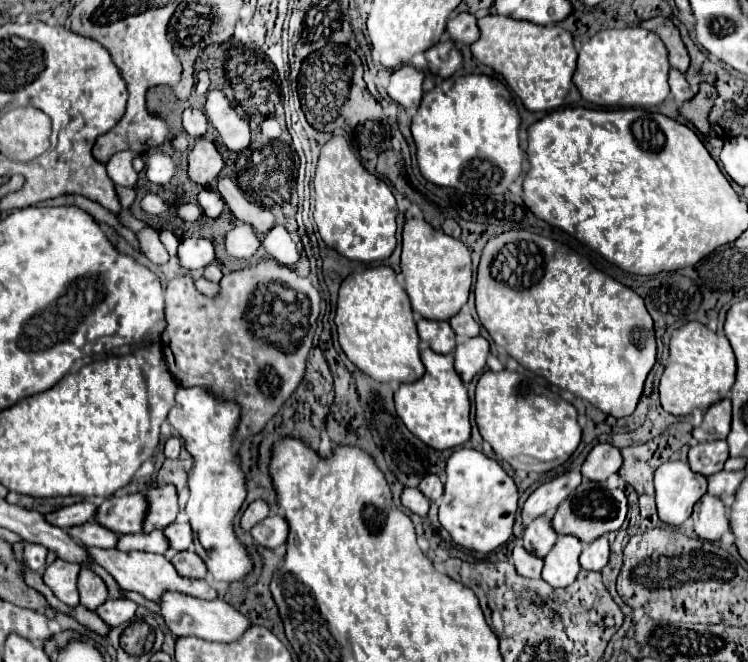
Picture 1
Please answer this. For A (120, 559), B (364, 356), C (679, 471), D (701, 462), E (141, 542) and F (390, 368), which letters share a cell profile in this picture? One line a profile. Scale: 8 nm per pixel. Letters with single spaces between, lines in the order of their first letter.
A
B F
C
D
E

